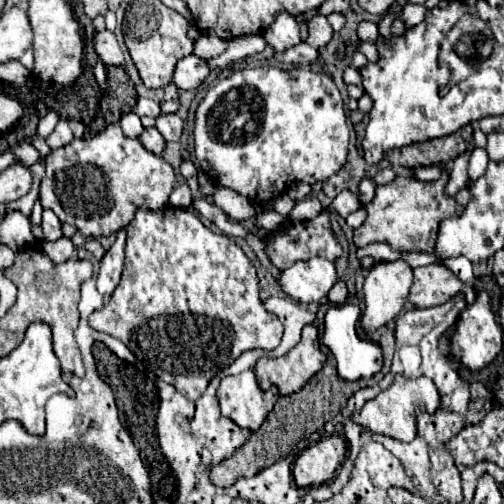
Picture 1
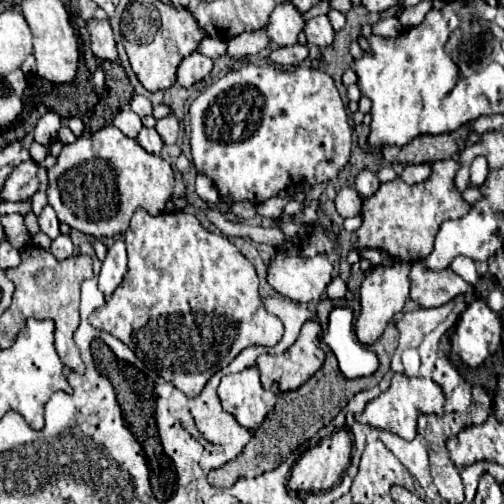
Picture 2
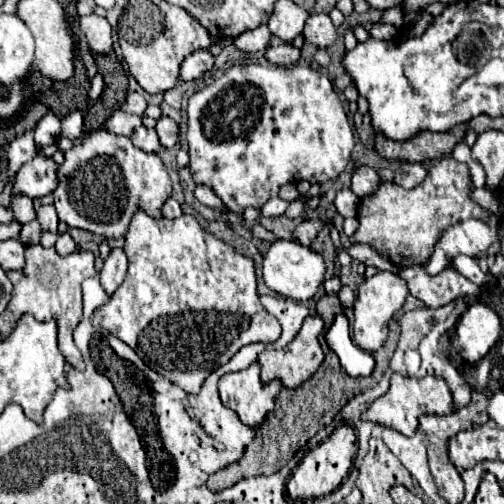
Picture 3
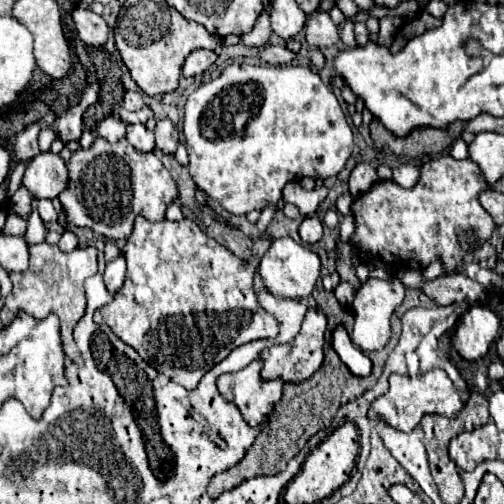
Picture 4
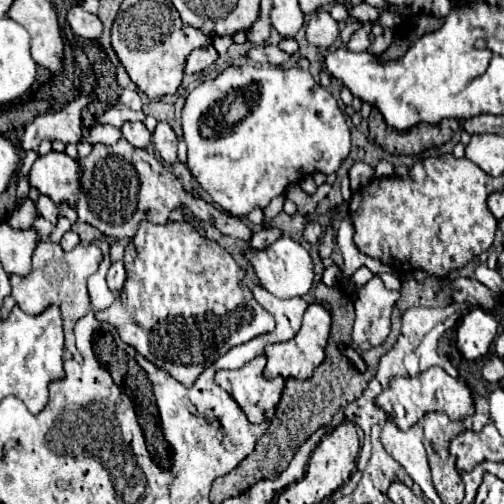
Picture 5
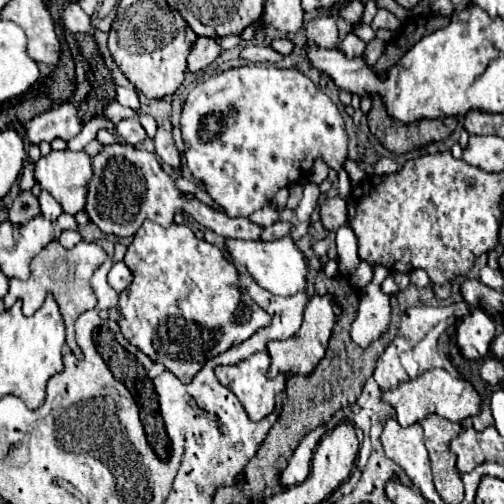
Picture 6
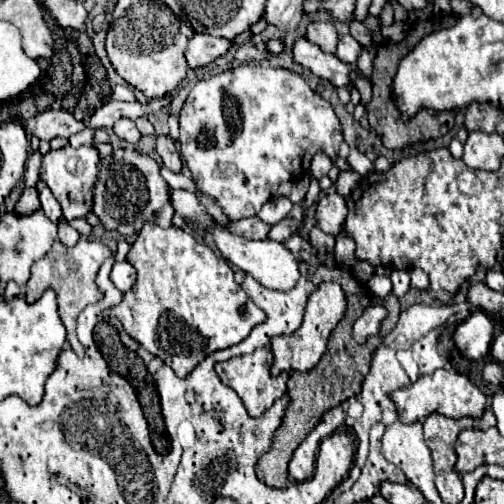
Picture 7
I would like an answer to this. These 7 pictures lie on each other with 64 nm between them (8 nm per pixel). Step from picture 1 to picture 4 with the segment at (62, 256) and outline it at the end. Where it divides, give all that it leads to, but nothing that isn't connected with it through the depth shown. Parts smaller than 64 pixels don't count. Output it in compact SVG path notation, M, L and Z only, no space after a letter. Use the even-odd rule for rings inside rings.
M66 230L64 234L62 234L62 238L60 238L60 242L58 242L58 248L62 250L62 252L72 252L74 248L76 248L76 236L70 232L70 230Z

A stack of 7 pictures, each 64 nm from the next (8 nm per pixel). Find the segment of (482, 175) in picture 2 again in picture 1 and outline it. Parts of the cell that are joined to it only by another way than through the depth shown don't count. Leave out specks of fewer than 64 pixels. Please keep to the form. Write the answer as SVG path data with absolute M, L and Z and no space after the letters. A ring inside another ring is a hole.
M472 148L470 160L468 160L468 176L472 180L480 178L486 170L486 164L488 164L488 154L484 152L484 148Z

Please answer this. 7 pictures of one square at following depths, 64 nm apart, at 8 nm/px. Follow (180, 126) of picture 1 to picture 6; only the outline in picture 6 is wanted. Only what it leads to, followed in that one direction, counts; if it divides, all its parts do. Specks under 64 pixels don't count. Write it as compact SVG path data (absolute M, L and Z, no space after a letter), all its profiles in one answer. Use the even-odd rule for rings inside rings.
M160 126L156 136L154 136L154 142L156 142L156 154L162 158L162 162L172 166L172 168L178 168L180 166L180 154L178 154L178 150L174 146L172 132Z

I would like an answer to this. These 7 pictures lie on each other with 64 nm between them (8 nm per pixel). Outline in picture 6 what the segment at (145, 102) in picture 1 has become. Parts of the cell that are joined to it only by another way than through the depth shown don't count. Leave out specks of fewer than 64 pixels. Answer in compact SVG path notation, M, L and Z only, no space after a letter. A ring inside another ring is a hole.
M118 88L118 94L116 94L116 100L122 104L122 106L128 106L132 108L134 112L140 110L140 102L138 102L138 94L130 88Z

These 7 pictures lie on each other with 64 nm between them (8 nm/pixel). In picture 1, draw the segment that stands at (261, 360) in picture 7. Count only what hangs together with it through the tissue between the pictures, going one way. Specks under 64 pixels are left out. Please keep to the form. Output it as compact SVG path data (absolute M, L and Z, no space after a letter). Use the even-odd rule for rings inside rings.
M254 370L226 376L222 378L218 388L218 402L222 414L250 432L256 432L262 426L276 400L278 392L262 392L258 388Z

